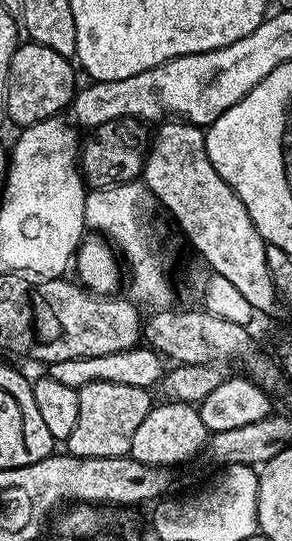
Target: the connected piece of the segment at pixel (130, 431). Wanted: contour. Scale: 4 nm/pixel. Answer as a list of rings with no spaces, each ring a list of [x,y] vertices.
[[[90,381],[78,390],[78,421],[66,440],[67,454],[78,457],[122,457],[132,450],[134,433],[154,406],[149,392],[134,385],[114,385],[114,381]]]

